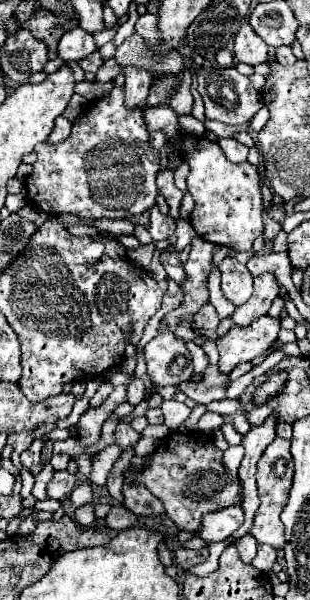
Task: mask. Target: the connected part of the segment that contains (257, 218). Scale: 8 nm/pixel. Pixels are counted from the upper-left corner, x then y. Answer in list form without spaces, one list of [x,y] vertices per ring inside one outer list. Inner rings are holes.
[[[169,104],[153,106],[145,110],[145,124],[153,130],[163,130],[167,138],[179,138],[183,158],[191,166],[191,174],[187,176],[187,190],[195,200],[195,208],[189,216],[197,236],[213,244],[225,244],[235,248],[237,252],[253,250],[253,240],[263,232],[263,204],[259,192],[259,170],[249,162],[233,164],[225,158],[223,150],[217,142],[207,138],[189,138],[181,136],[177,124],[177,112]]]

